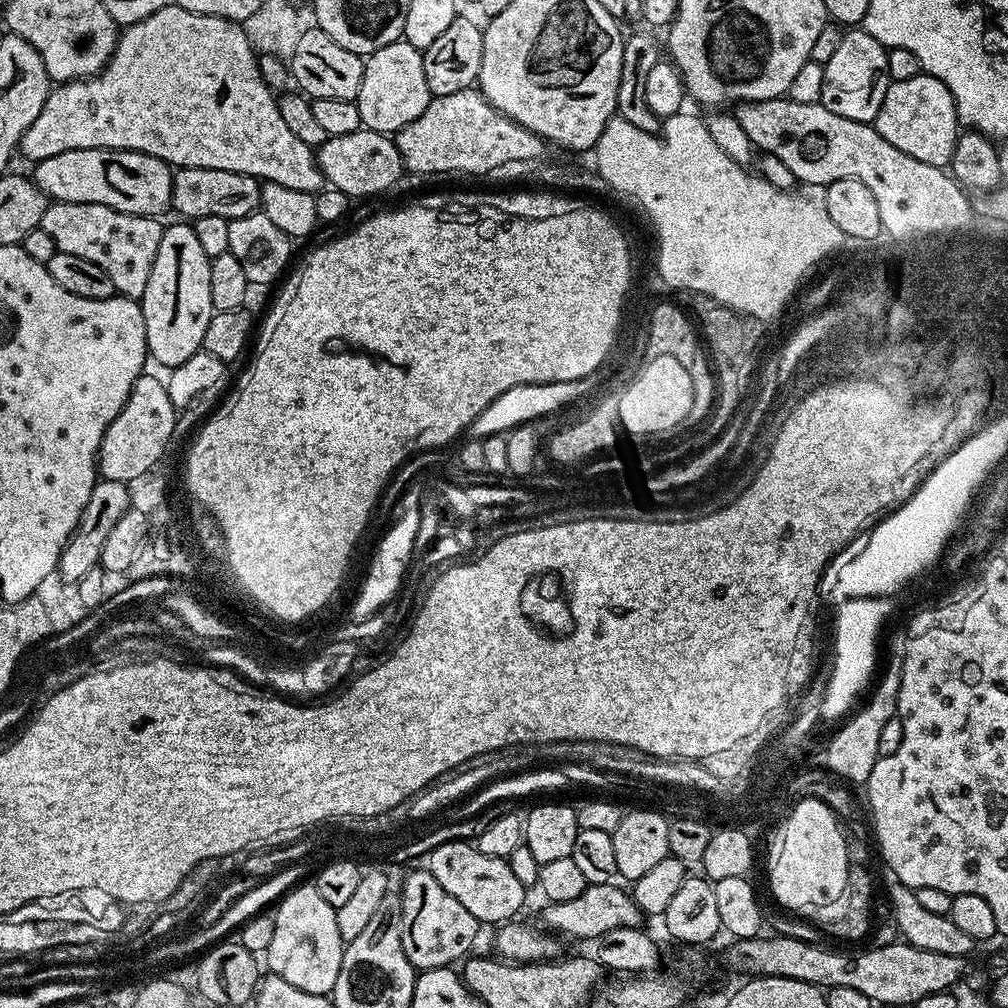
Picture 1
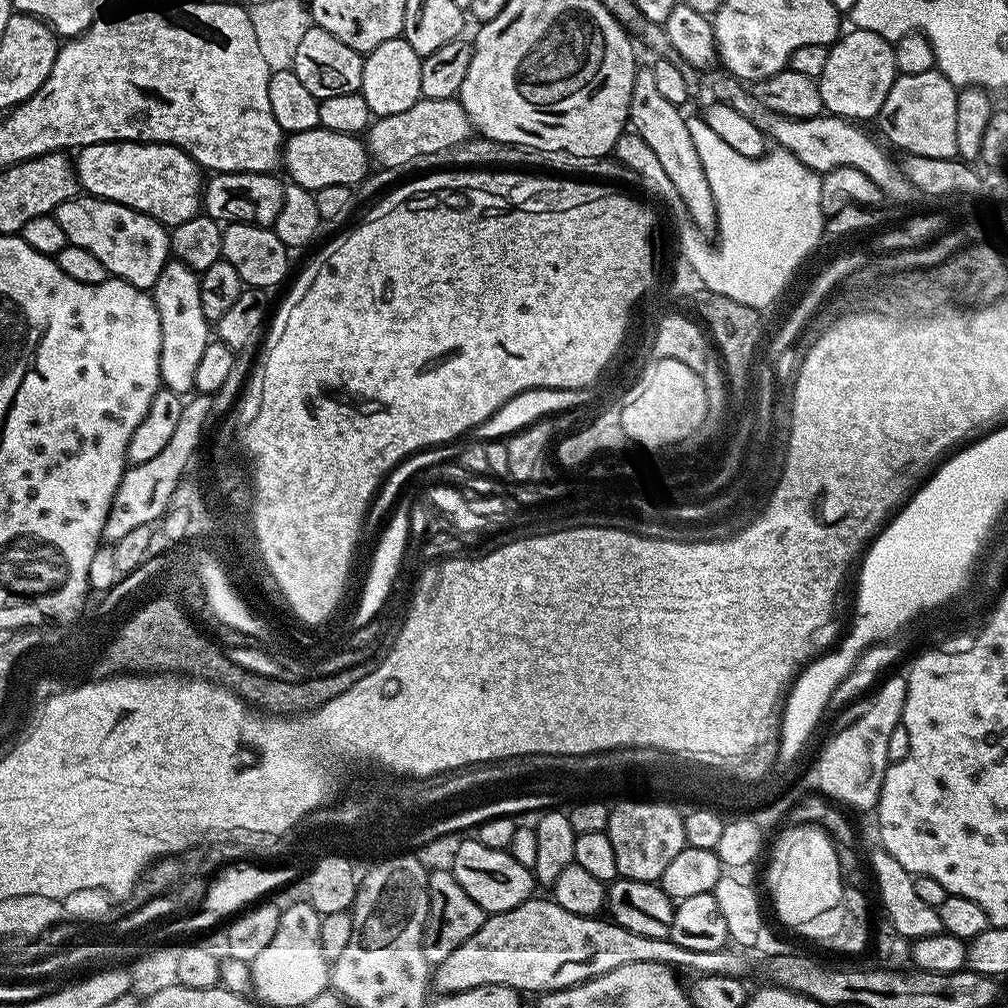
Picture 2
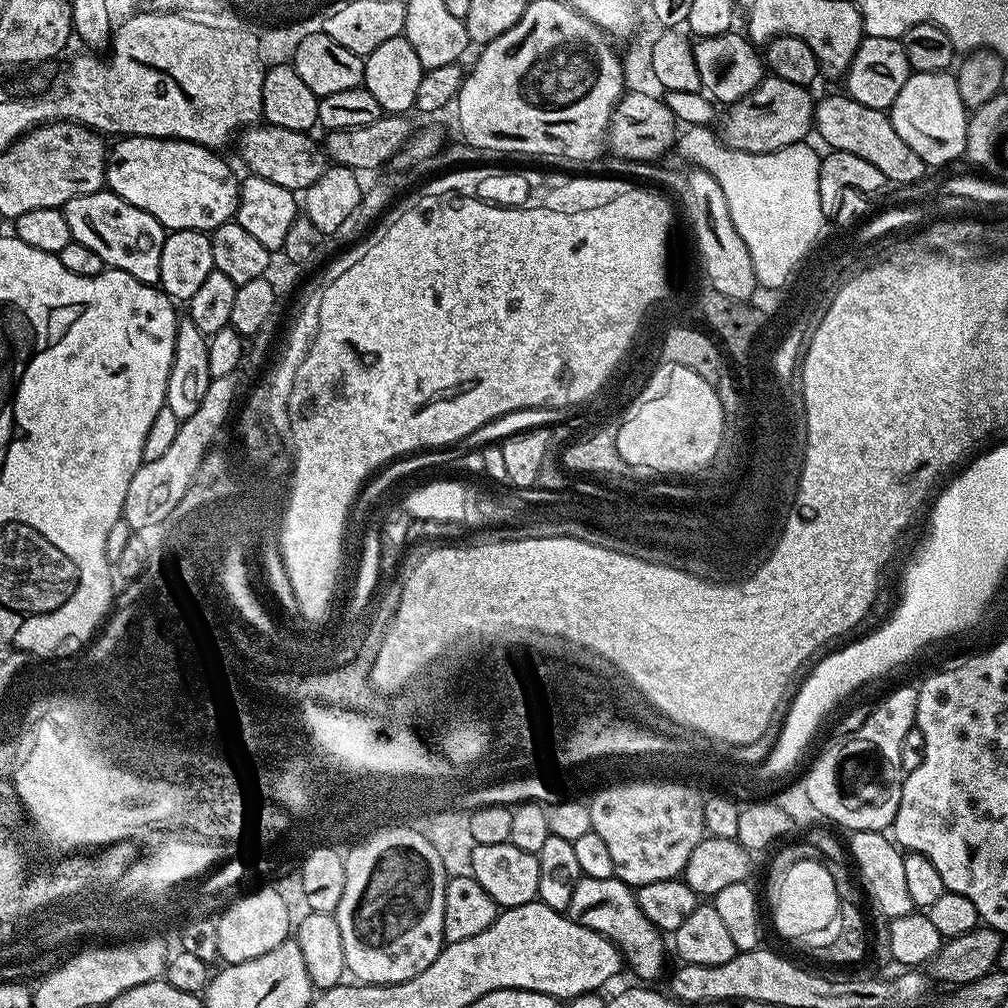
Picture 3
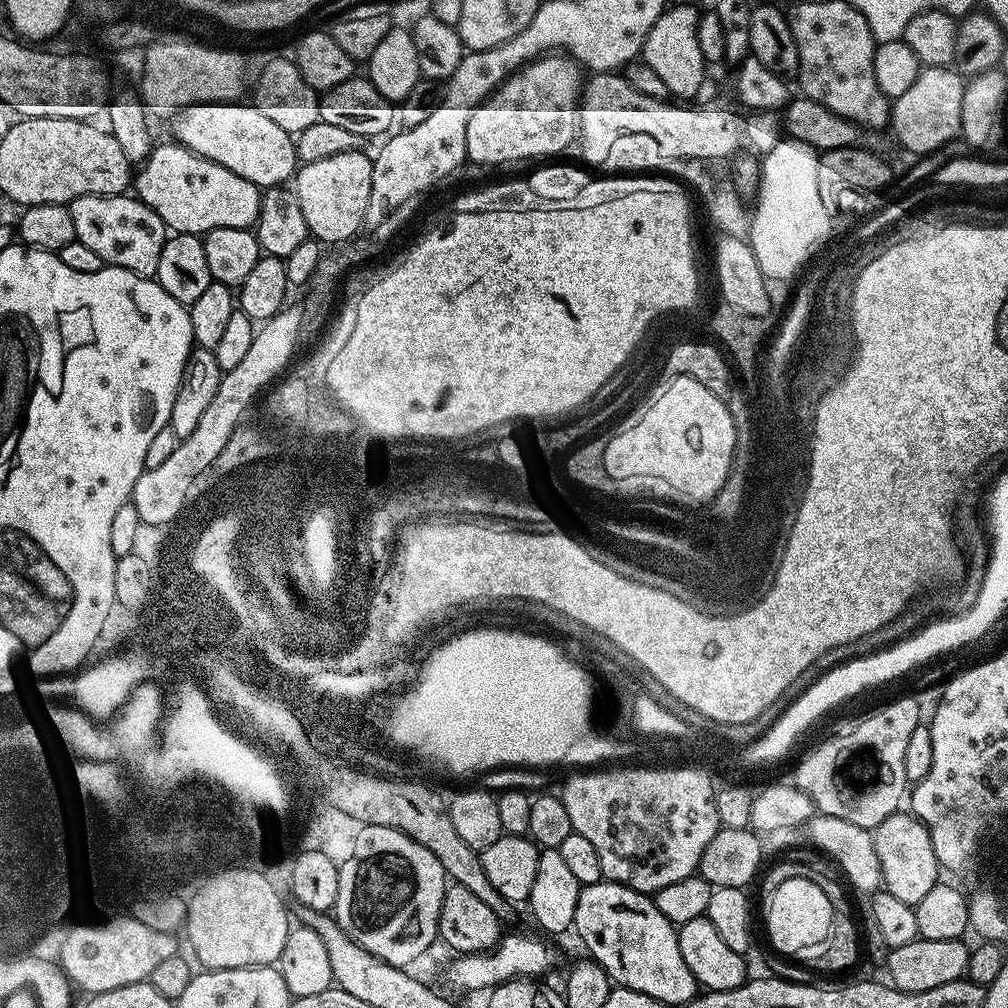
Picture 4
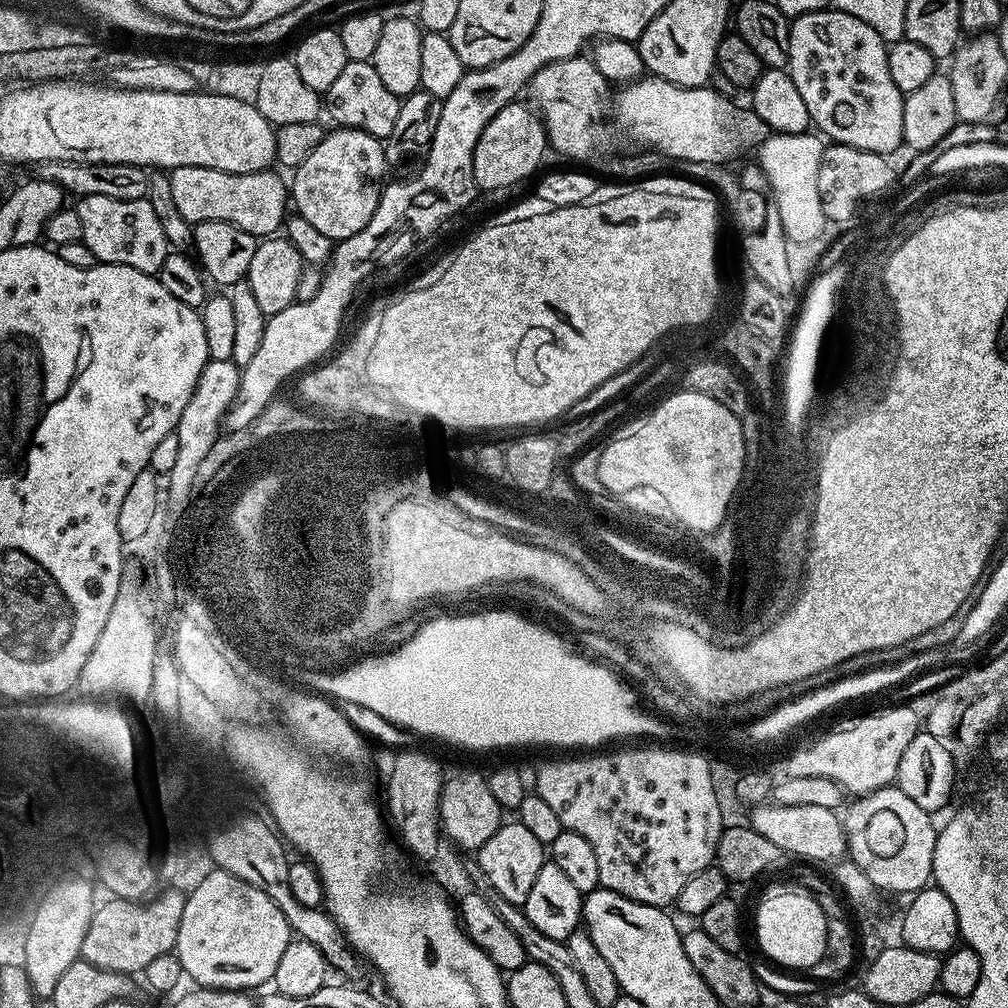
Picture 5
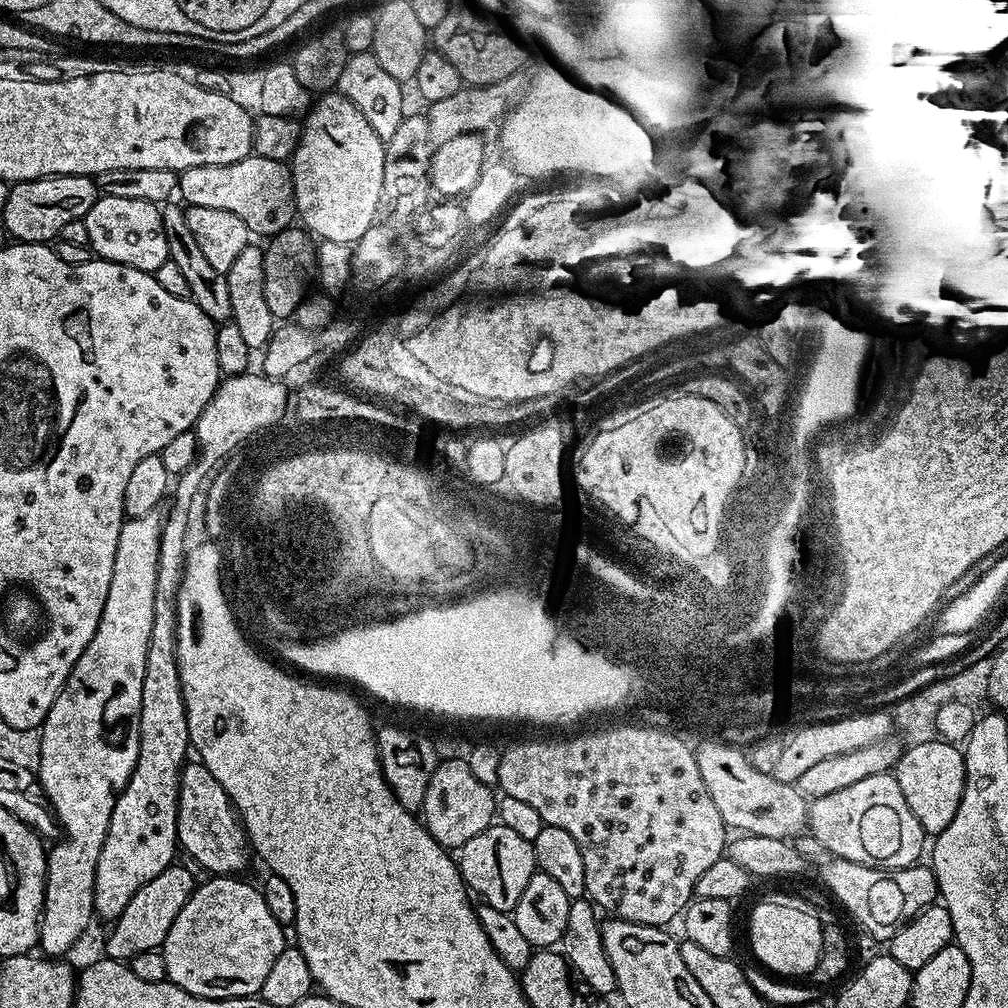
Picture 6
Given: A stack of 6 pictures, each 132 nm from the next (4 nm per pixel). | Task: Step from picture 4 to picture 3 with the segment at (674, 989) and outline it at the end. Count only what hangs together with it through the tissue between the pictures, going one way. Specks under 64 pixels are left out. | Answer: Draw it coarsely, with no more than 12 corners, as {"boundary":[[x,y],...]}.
{"boundary":[[581,876],[566,915],[620,949],[640,982],[664,940],[615,876]]}

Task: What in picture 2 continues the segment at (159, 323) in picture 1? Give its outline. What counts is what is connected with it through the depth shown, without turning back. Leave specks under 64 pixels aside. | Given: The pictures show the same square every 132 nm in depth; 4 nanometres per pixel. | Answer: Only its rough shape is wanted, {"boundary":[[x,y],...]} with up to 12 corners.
{"boundary":[[169,259],[150,290],[160,383],[191,393],[210,339],[199,275]]}

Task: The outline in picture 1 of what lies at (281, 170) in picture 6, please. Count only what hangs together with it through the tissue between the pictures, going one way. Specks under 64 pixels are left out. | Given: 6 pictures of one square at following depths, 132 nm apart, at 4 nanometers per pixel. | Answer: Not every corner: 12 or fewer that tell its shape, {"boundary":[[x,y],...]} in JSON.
{"boundary":[[121,148],[66,150],[39,161],[56,202],[157,218],[174,169]]}

